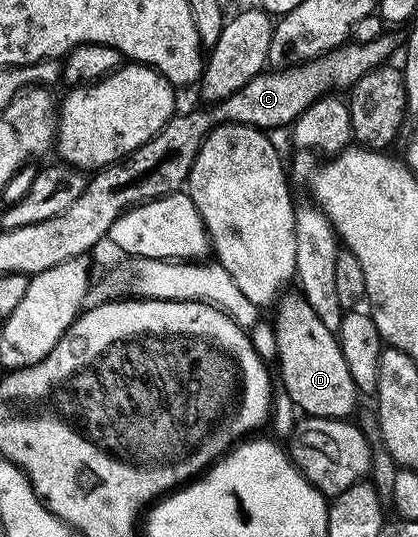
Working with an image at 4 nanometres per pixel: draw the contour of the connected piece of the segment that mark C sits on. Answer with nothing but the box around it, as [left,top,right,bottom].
[200,37,394,131]

